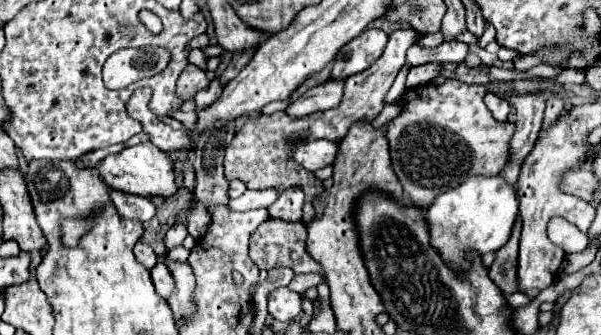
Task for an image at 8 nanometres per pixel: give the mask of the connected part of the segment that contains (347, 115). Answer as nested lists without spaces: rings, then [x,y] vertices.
[[[405,27],[405,29],[397,29],[391,33],[389,43],[383,51],[383,55],[363,73],[351,75],[349,79],[345,79],[345,95],[339,107],[329,109],[329,111],[319,111],[307,117],[299,117],[293,119],[289,117],[285,111],[277,111],[273,115],[259,115],[257,119],[251,119],[243,125],[243,129],[233,137],[233,141],[229,143],[227,151],[225,151],[225,177],[227,179],[241,179],[247,189],[265,189],[265,187],[275,187],[279,191],[287,189],[289,185],[299,185],[305,191],[305,211],[303,211],[303,221],[311,221],[311,217],[315,215],[313,211],[313,197],[317,193],[323,191],[323,185],[319,179],[315,179],[313,173],[309,173],[307,179],[307,171],[297,165],[295,161],[289,159],[291,151],[297,143],[307,143],[313,139],[343,139],[349,131],[349,127],[357,121],[357,119],[375,119],[381,109],[385,107],[385,95],[391,89],[399,69],[405,65],[405,53],[407,49],[419,39],[417,31],[413,31],[413,27]]]

